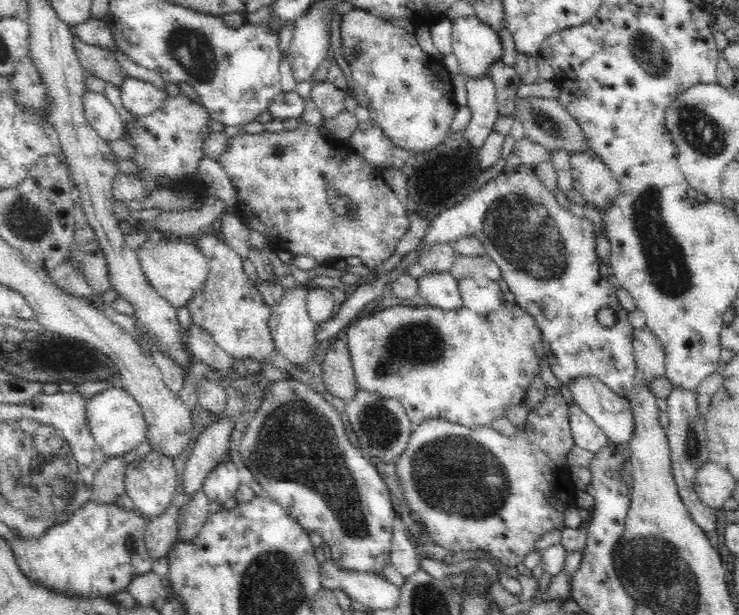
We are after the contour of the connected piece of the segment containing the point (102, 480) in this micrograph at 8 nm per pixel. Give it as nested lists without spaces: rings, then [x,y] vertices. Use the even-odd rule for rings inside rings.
[[[110,457],[95,476],[91,499],[96,504],[115,504],[125,492],[126,464],[122,457]]]

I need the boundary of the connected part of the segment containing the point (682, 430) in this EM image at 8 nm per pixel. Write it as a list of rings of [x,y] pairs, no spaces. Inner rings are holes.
[[[673,385],[670,394],[666,397],[666,402],[666,412],[668,413],[668,419],[670,419],[670,424],[666,428],[666,438],[668,438],[668,445],[670,446],[671,468],[678,487],[678,493],[686,509],[692,515],[694,523],[702,528],[708,538],[712,538],[717,534],[716,510],[703,504],[694,489],[694,476],[697,470],[702,468],[702,464],[709,461],[705,420],[698,413],[698,392]]]

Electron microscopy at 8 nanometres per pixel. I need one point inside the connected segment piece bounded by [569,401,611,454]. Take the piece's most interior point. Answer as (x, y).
(587, 435)

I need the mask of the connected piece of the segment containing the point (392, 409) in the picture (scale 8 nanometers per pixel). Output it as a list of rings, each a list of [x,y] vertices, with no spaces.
[[[356,388],[354,396],[345,401],[345,414],[360,443],[360,452],[366,459],[370,458],[370,462],[374,465],[380,462],[388,466],[391,465],[390,462],[395,464],[406,451],[413,432],[412,421],[398,399],[384,398],[378,392],[370,393],[370,391]]]

